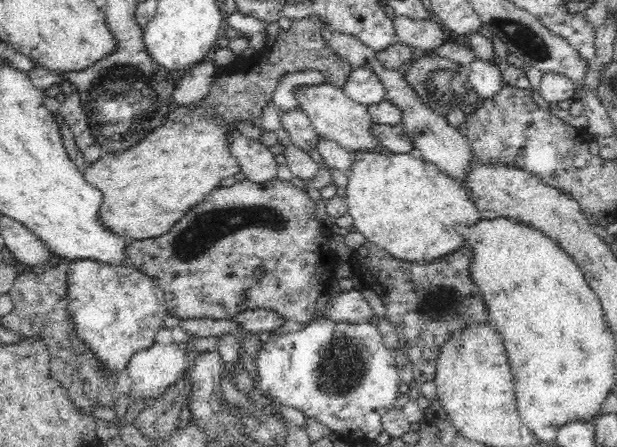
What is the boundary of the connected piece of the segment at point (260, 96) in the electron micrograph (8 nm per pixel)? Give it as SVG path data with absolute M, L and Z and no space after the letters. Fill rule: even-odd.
M314 18L293 19L288 30L279 30L271 47L253 53L247 52L236 61L224 64L224 70L219 75L215 74L212 89L201 101L191 105L171 103L165 123L152 130L140 143L134 144L127 151L106 154L83 168L88 184L102 191L100 223L126 239L144 240L166 234L190 208L194 208L198 202L204 200L204 196L218 188L224 178L230 178L242 171L238 159L231 152L232 132L237 130L239 134L244 134L240 131L240 124L248 124L248 128L264 128L264 112L268 112L268 108L275 104L276 84L280 83L282 76L287 76L290 72L317 71L323 74L324 81L328 84L344 88L353 68L347 60L332 51L321 30L322 23ZM254 120L260 120L260 124L256 126Z

